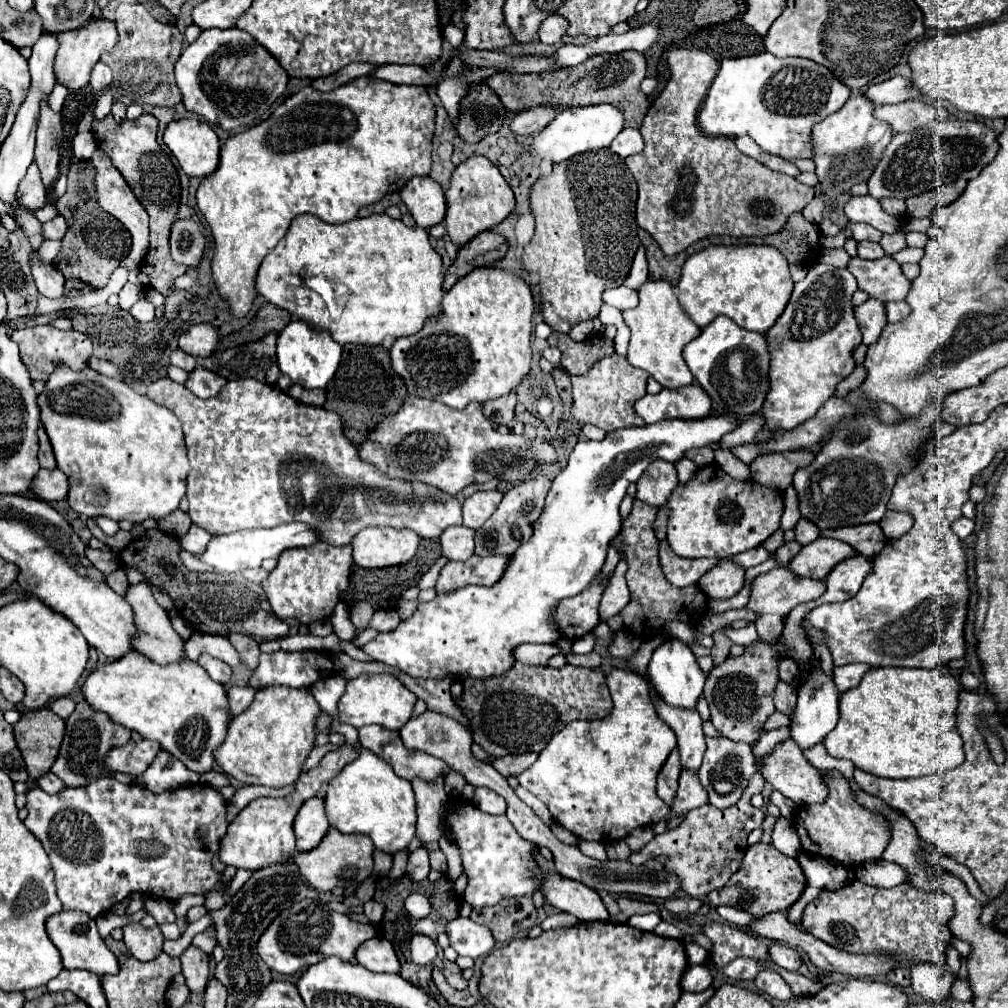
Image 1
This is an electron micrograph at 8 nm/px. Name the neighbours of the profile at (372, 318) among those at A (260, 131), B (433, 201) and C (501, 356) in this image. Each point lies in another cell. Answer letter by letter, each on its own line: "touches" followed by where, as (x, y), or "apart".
A: touches (286, 234)
B: touches (421, 227)
C: touches (427, 321)

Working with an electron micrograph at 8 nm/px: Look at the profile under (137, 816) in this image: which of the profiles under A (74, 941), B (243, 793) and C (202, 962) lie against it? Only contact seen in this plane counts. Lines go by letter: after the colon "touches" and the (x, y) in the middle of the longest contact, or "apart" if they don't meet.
A: touches (80, 911)
B: touches (226, 812)
C: apart

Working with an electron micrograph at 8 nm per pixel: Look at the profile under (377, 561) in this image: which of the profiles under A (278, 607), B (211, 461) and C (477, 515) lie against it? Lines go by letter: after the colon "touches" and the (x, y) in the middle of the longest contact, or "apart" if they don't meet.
A: touches (351, 555)
B: touches (390, 527)
C: apart

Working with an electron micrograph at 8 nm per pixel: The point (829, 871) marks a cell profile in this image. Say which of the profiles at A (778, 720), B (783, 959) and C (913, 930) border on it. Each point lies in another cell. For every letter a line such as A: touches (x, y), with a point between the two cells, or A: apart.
A: apart
B: apart
C: touches (839, 887)

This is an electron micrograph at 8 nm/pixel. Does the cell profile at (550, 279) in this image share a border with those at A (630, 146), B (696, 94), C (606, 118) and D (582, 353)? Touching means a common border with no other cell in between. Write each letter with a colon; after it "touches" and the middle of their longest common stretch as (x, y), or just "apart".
A: touches (615, 152)
B: touches (637, 191)
C: touches (563, 161)
D: touches (559, 332)

